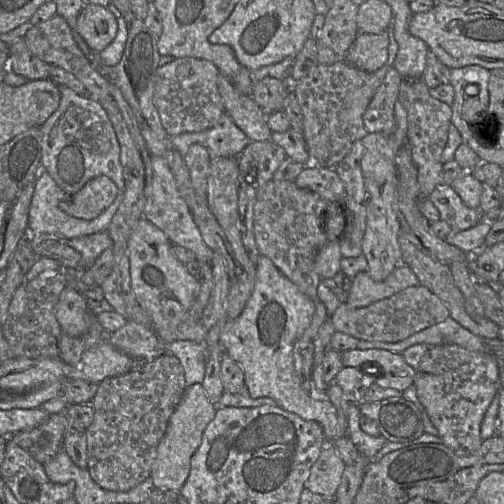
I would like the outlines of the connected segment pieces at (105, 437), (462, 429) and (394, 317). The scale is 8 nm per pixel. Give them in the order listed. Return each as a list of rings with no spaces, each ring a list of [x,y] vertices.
[[[170,353],[98,384],[91,402],[93,422],[86,429],[86,469],[101,488],[125,492],[150,477],[158,445],[186,388],[184,368]]]
[[[456,344],[431,346],[416,370],[414,386],[420,402],[439,431],[443,445],[455,451],[474,451],[480,448],[483,442],[481,425],[485,413],[500,389],[500,363],[497,358]]]
[[[419,284],[362,308],[353,308],[348,303],[341,303],[329,318],[336,332],[349,334],[360,340],[394,343],[449,317],[446,304],[427,287]]]

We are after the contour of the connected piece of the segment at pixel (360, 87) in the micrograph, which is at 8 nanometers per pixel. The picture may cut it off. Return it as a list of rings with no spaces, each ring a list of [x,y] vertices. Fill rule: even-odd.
[[[347,61],[318,64],[297,82],[290,82],[289,93],[295,94],[302,110],[303,134],[312,165],[335,168],[353,144],[369,134],[363,116],[389,69],[385,64],[376,72],[369,73]]]

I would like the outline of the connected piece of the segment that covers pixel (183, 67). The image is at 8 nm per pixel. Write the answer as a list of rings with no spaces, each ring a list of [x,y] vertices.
[[[191,57],[177,58],[157,69],[153,100],[170,137],[204,131],[220,119],[224,104],[218,89],[219,75],[218,68],[211,61]]]

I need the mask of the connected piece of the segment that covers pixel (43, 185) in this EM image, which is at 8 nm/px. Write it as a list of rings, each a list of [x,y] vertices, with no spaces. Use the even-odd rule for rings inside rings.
[[[40,167],[34,182],[26,237],[27,235],[51,235],[62,239],[72,239],[106,231],[123,199],[123,192],[119,190],[114,202],[96,218],[91,220],[76,218],[60,209],[59,204],[68,198],[68,194],[61,189],[46,170]]]

